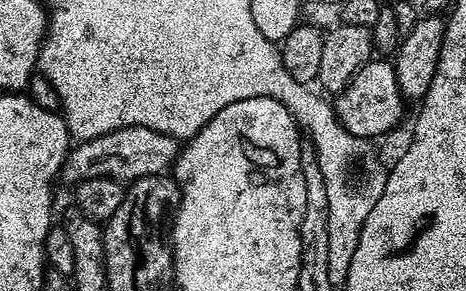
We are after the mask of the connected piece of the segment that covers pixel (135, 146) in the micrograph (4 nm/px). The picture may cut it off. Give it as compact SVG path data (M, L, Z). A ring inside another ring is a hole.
M122 127L105 133L101 137L84 139L72 146L67 152L61 172L62 182L78 185L86 179L118 179L134 181L150 175L162 175L170 172L175 165L175 158L181 150L180 140L165 133L157 133L144 127Z

